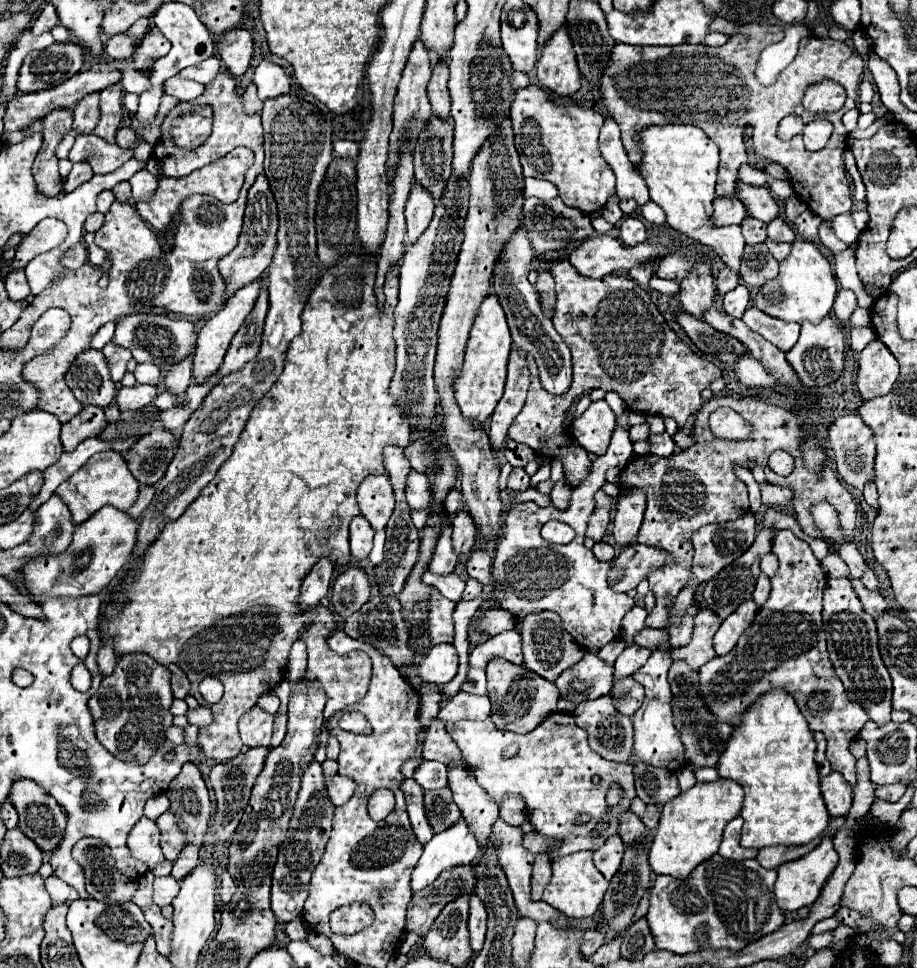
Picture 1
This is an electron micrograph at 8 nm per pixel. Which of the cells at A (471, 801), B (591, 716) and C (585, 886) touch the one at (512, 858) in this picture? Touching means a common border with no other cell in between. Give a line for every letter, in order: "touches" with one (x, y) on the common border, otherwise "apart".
A: touches (491, 828)
B: apart
C: touches (555, 908)

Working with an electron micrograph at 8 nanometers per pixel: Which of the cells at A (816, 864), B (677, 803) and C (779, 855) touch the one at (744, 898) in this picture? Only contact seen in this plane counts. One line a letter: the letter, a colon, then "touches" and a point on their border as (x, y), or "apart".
A: touches (774, 892)
B: touches (689, 873)
C: touches (762, 865)

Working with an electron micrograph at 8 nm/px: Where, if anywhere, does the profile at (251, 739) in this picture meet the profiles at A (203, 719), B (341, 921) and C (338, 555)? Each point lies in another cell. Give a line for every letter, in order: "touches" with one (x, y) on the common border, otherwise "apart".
A: apart
B: apart
C: touches (238, 722)

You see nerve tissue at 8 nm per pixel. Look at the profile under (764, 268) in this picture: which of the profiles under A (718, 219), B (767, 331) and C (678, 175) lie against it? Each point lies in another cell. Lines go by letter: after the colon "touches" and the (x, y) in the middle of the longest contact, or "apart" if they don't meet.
A: apart
B: apart
C: touches (740, 259)

